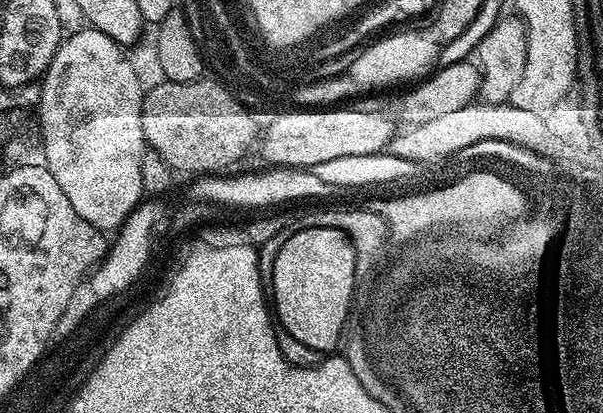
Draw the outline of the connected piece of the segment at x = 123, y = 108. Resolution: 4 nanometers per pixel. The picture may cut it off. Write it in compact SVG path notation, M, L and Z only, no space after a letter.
M90 27L76 29L64 36L39 87L37 129L43 141L47 170L85 223L104 231L118 230L145 197L141 183L141 159L145 152L141 131L144 90L138 85L128 54L101 31Z

